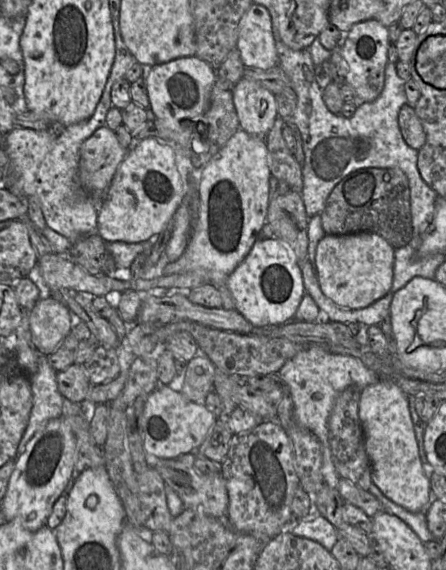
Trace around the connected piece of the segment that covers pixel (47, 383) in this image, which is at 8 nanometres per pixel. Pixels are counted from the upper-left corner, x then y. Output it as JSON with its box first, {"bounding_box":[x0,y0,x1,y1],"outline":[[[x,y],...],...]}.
{"bounding_box":[17,356,65,456],"outline":[[[39,356],[38,371],[29,377],[33,405],[28,425],[17,448],[17,456],[25,451],[28,441],[38,430],[50,420],[62,416],[62,405],[65,398],[58,390],[57,373],[49,364],[48,356]]]}

